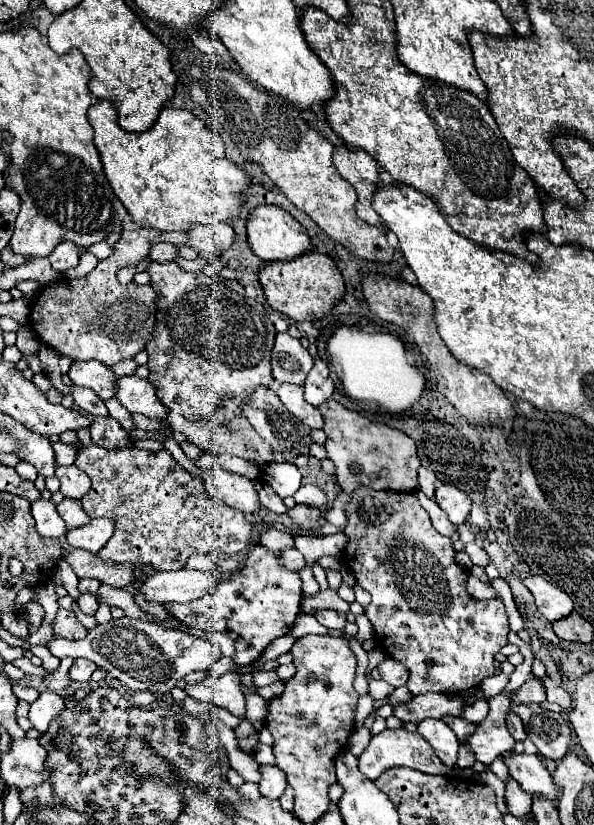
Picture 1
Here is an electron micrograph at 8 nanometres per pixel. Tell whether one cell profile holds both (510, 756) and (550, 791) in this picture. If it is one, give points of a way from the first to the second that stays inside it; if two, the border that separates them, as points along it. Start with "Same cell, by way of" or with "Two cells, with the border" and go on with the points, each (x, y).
Same cell, by way of (534, 768)

